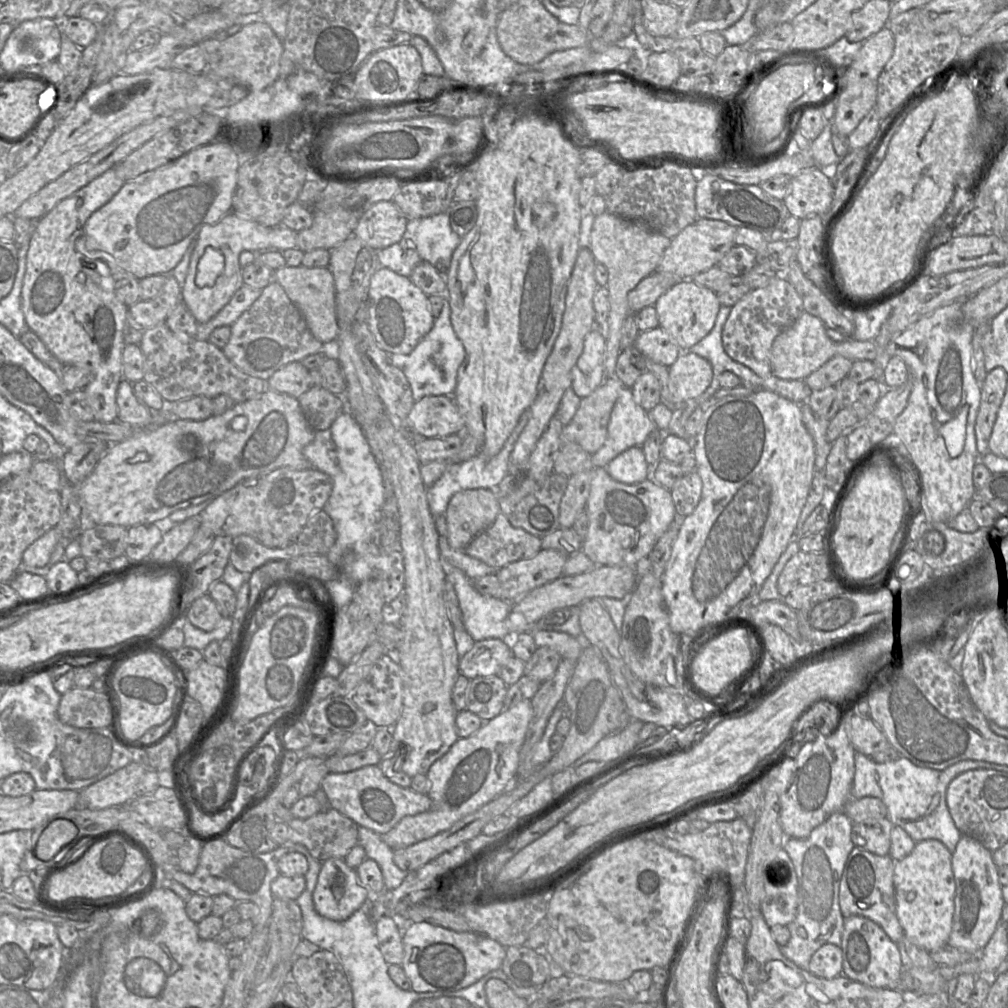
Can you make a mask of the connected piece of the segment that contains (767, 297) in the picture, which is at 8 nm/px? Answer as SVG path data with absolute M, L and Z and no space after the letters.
M776 275L768 285L751 290L731 307L722 330L723 348L733 360L767 378L772 375L770 353L774 339L803 312L803 301L794 286L783 275Z

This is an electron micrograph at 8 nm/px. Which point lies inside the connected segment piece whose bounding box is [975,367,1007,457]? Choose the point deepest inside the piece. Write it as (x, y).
(993, 389)

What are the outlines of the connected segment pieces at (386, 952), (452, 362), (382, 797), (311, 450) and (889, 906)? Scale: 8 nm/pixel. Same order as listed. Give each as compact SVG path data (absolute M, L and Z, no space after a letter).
M395 915L381 916L375 922L379 950L387 964L402 964L404 949L402 943L401 920Z
M445 298L441 313L434 320L432 329L399 364L410 384L415 402L427 396L452 396L455 391L457 372L465 359L465 349L454 332L450 312L449 301Z
M367 765L345 773L328 772L321 781L321 789L331 808L350 818L358 826L379 835L390 831L403 817L428 811L431 807L428 795L392 783L383 775L379 765Z
M344 410L328 429L316 431L303 454L313 468L332 479L332 491L322 509L333 521L336 541L326 556L340 570L343 555L355 544L377 542L378 522L385 502L382 474L361 428L348 410Z
M854 847L848 855L840 880L839 905L845 918L854 915L869 918L880 925L893 942L898 943L905 935L896 914L895 862L889 855L879 856Z

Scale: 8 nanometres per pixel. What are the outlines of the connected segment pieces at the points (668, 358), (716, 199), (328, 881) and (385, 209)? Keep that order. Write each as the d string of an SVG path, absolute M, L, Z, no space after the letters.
M661 327L640 332L633 346L645 359L650 359L666 367L671 367L683 352L671 336Z
M712 174L699 175L695 189L698 218L721 220L736 227L746 227L770 235L779 229L789 216L783 200L765 193L759 185L742 185Z
M329 858L322 862L317 883L312 894L314 908L319 915L337 922L344 921L360 908L367 899L367 896L368 890L358 880L356 870L349 867L344 859Z
M379 201L360 215L353 235L378 251L399 242L407 222L393 201Z

